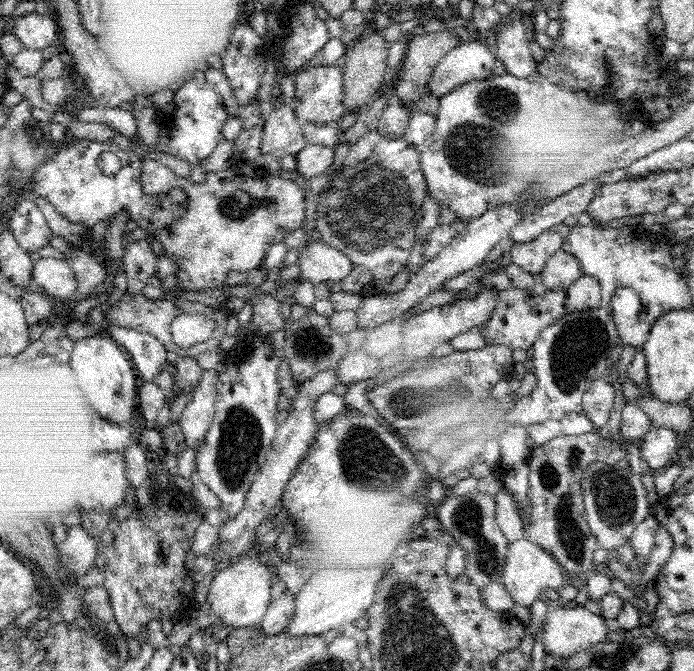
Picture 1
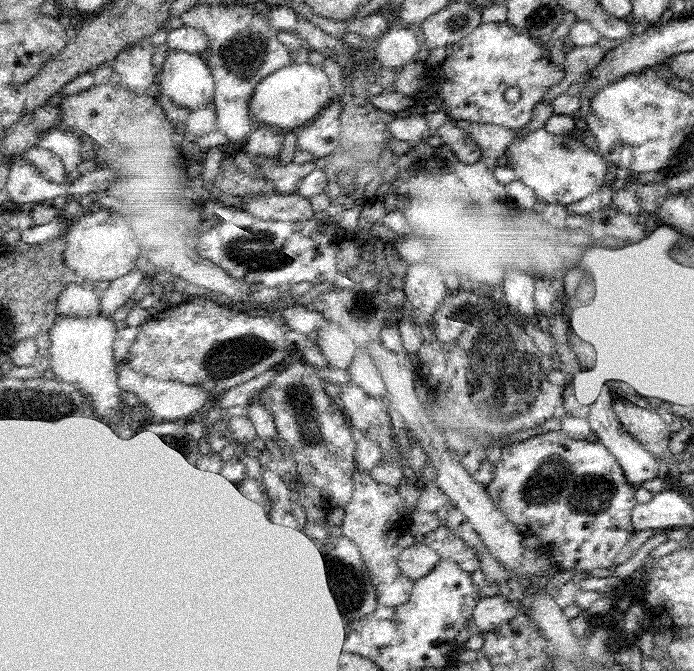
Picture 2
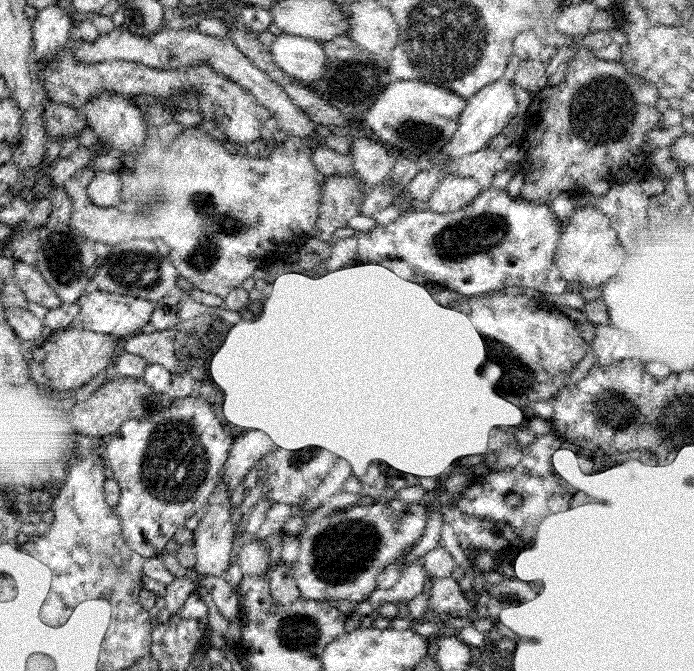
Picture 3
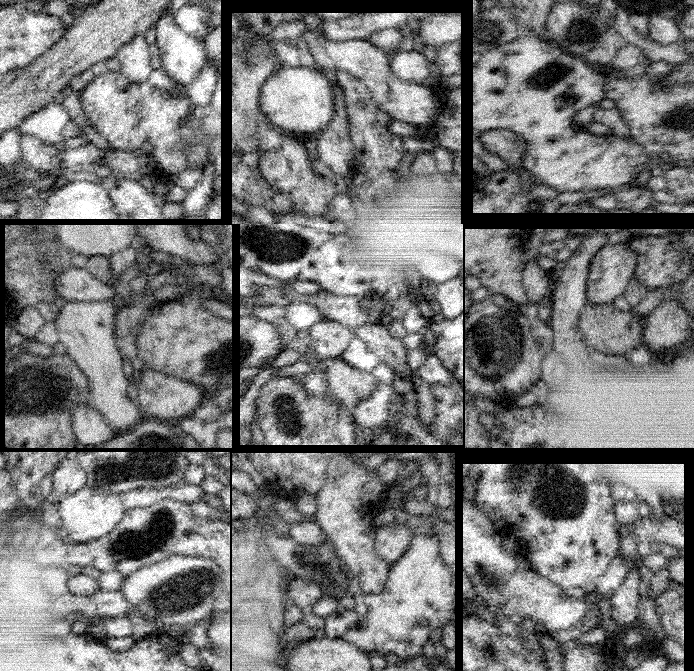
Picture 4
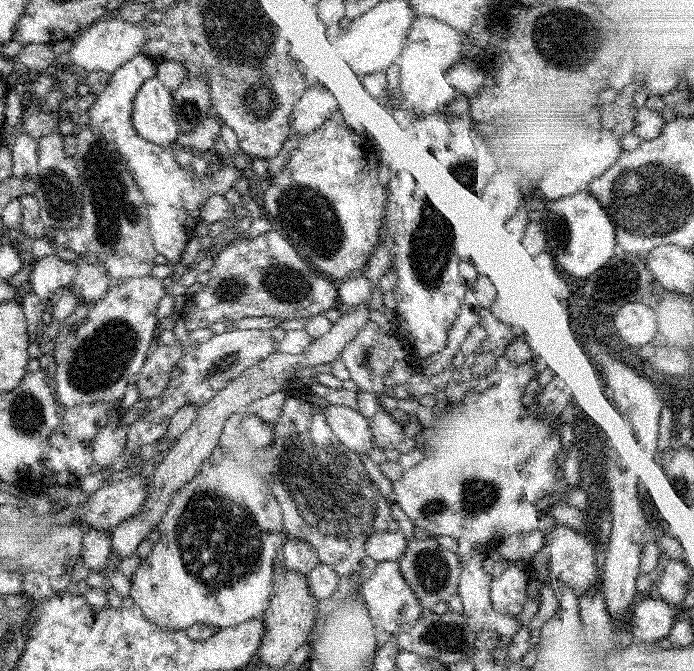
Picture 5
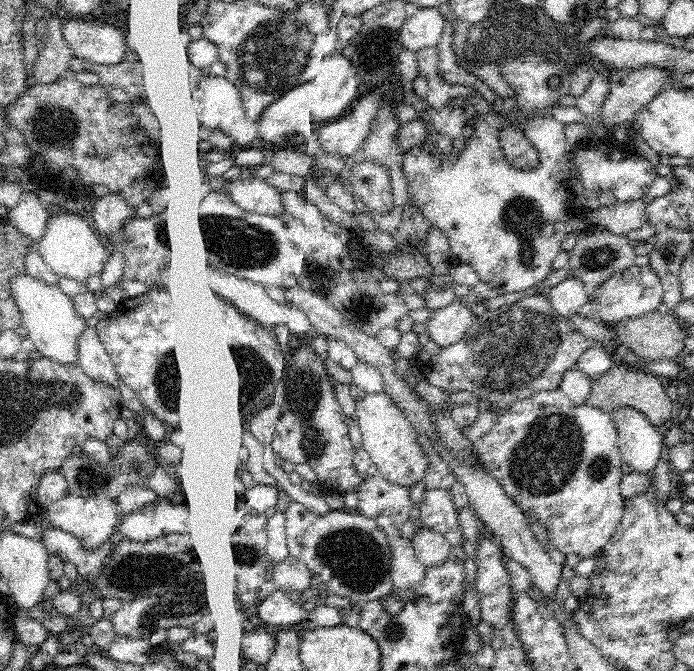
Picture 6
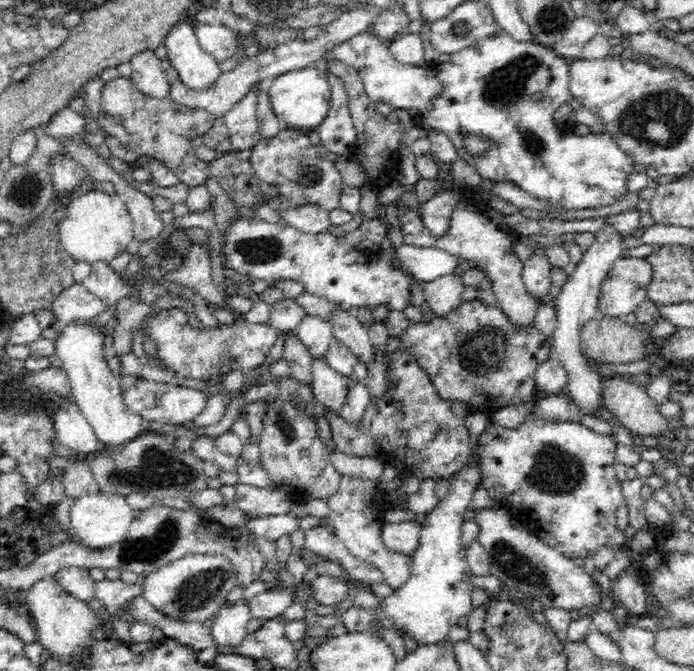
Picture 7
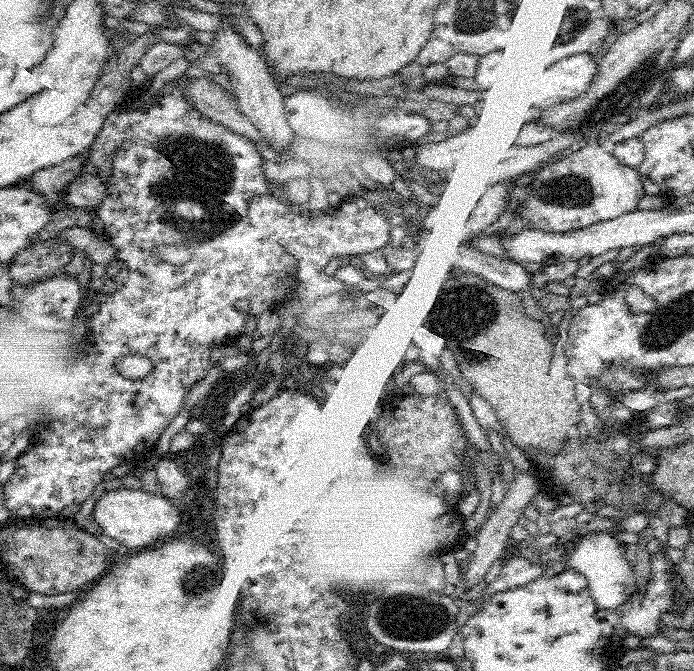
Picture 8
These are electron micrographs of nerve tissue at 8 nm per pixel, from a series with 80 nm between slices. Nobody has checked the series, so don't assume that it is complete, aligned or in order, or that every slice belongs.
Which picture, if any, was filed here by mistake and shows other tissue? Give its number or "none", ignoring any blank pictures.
8

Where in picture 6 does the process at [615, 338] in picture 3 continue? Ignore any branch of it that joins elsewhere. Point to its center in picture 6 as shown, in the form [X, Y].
[97, 363]

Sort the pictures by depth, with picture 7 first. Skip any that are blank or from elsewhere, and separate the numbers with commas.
7, 4, 2, 1, 6, 5, 3

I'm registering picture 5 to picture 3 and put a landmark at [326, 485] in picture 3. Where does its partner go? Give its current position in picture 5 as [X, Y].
[170, 364]

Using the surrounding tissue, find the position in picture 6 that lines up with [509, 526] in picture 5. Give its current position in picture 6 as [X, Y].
[556, 177]

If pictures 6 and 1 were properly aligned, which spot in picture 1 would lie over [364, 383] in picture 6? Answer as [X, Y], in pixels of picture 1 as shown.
[395, 342]

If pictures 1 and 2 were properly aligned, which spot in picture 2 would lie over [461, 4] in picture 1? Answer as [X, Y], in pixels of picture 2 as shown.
[693, 462]

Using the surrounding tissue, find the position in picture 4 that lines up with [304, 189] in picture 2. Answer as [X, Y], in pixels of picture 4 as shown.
[323, 211]

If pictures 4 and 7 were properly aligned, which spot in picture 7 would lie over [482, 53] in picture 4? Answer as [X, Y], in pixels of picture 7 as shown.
[457, 49]

